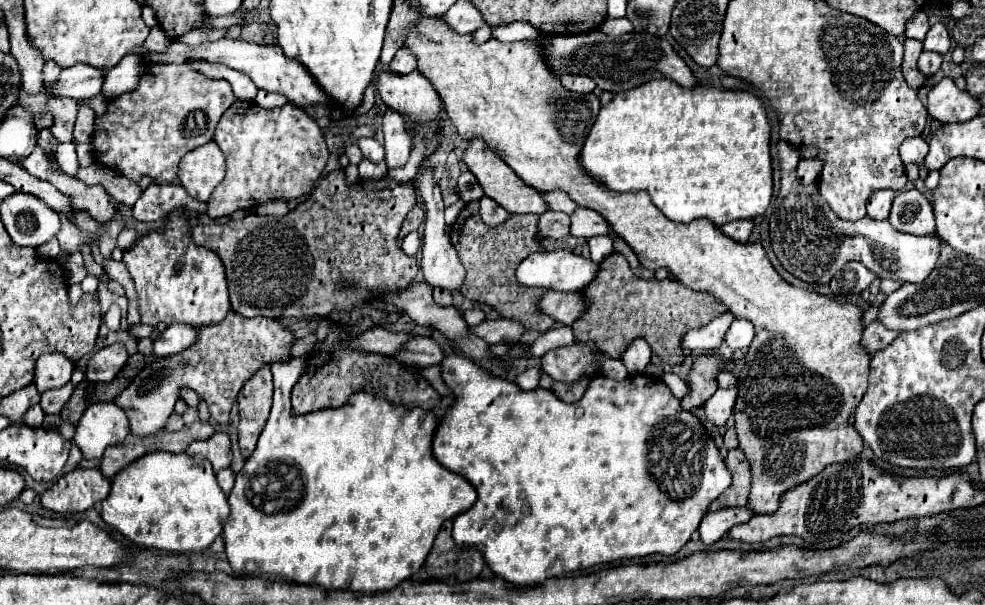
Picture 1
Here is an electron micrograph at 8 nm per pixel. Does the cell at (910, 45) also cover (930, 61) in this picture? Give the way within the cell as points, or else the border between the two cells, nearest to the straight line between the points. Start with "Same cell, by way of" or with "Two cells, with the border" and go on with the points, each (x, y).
Two cells, with the border (921, 51), (921, 54), (917, 59), (918, 68), (925, 75), (931, 76)

